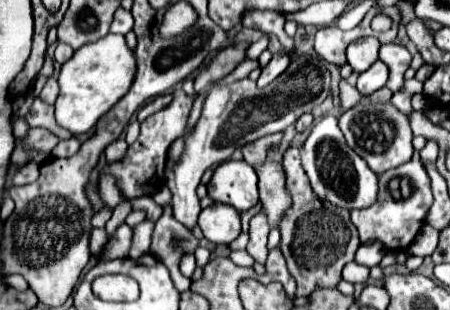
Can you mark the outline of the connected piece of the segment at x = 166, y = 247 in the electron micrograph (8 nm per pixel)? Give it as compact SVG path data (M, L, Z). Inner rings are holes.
M164 205L162 209L164 209L164 213L156 221L150 253L168 267L172 281L176 281L176 285L180 283L180 287L184 287L186 279L180 273L178 263L180 263L182 253L194 253L194 249L198 247L198 239L182 223L178 223L174 219L170 205Z

